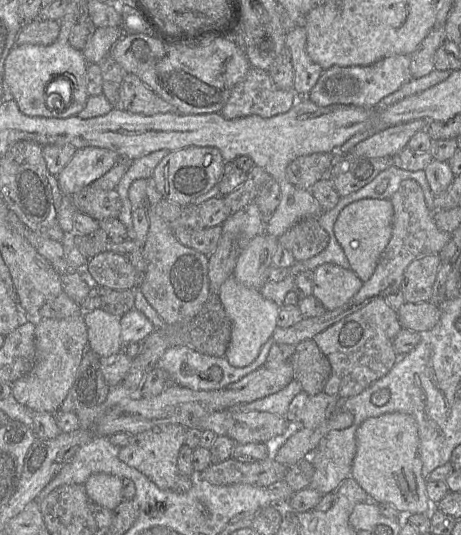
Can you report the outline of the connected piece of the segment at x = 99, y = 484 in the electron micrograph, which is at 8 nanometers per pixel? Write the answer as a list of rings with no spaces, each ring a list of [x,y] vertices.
[[[104,473],[92,474],[84,484],[91,502],[113,511],[122,501],[122,479]]]

